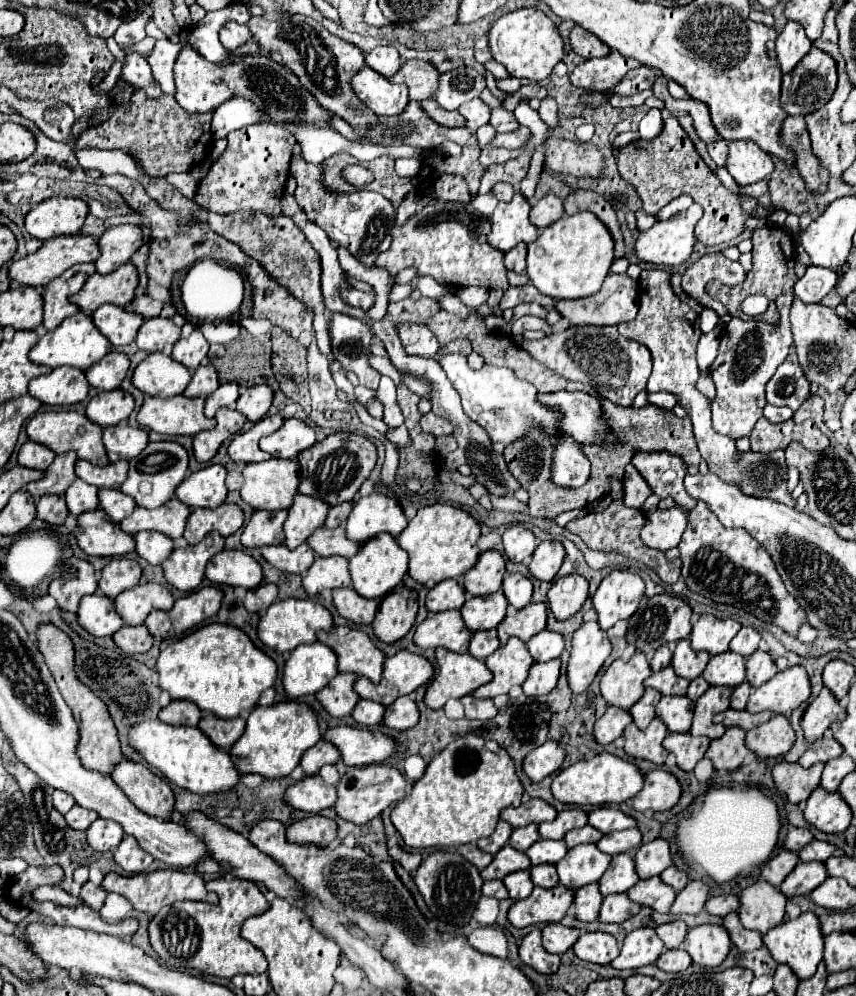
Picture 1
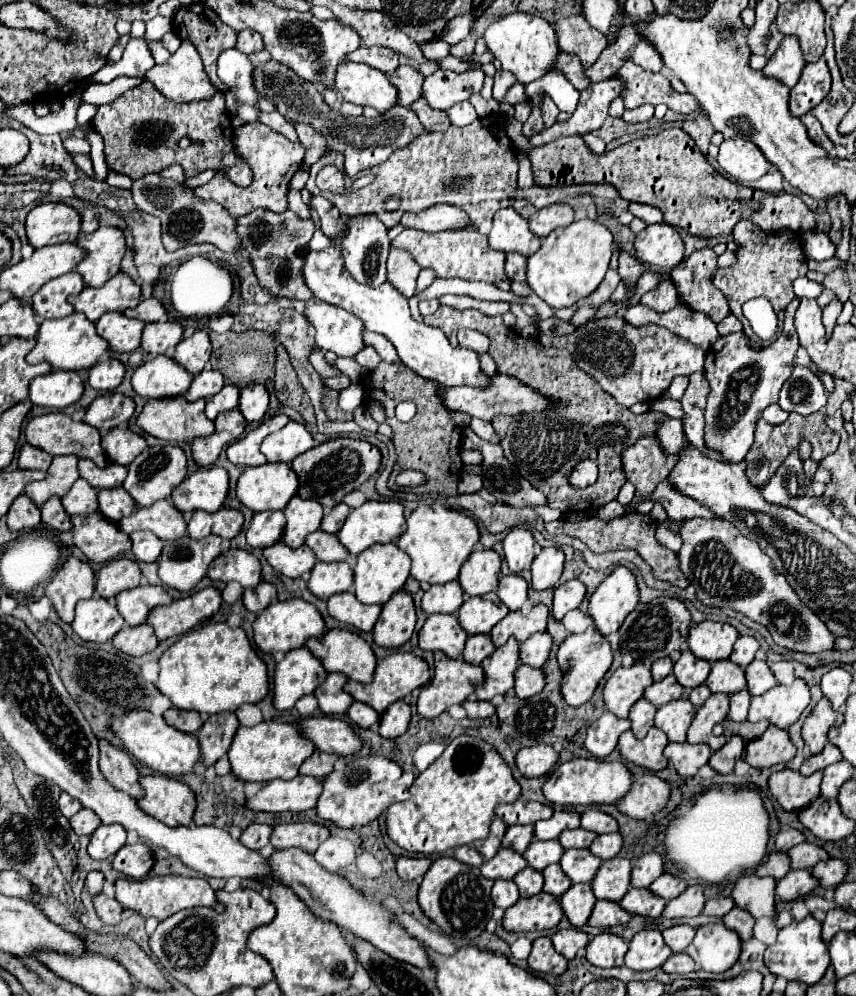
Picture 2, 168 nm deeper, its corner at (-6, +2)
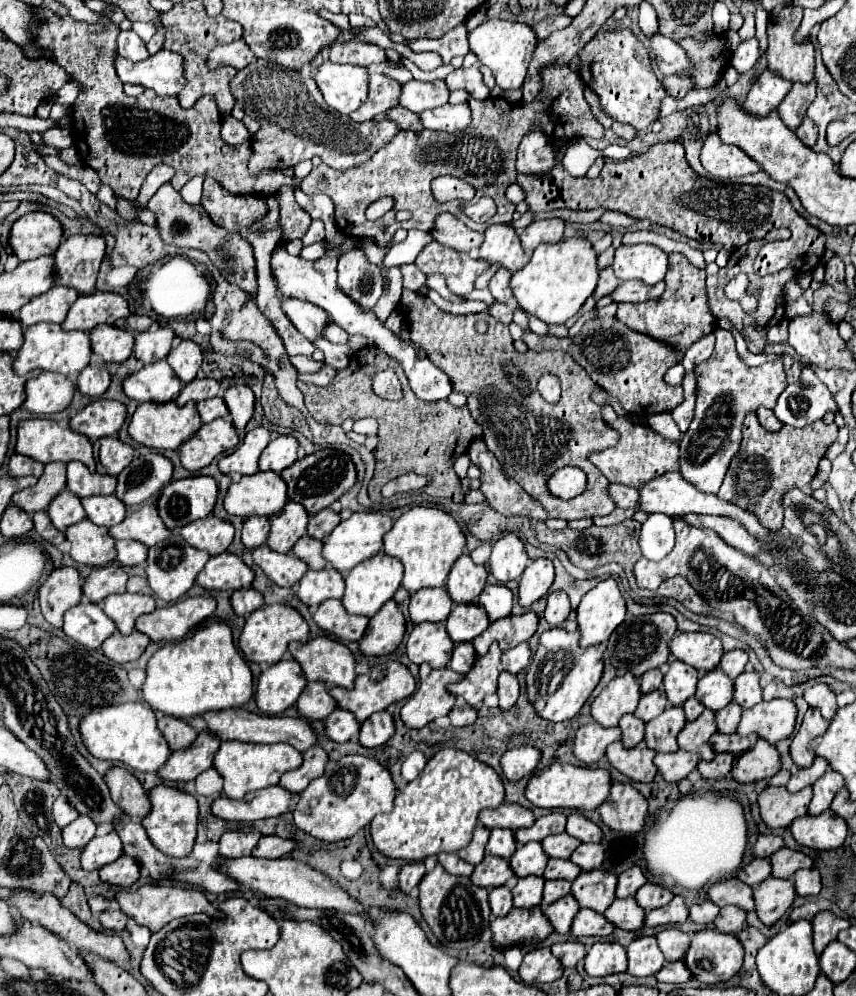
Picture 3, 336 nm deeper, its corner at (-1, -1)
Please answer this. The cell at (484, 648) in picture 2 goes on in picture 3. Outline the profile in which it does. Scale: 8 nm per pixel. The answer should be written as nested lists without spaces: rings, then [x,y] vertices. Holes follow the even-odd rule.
[[[469,642],[457,644],[457,648],[453,650],[449,668],[459,672],[459,674],[467,674],[473,664],[475,664],[475,650],[473,650],[473,646]]]

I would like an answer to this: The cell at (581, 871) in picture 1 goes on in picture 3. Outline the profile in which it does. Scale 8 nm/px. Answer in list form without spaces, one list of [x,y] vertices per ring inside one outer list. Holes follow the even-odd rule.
[[[549,860],[543,878],[545,880],[569,880],[573,882],[579,876],[581,868],[577,868],[571,860]]]

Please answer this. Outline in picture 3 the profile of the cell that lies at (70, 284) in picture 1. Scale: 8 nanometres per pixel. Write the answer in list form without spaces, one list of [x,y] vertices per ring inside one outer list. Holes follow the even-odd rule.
[[[53,286],[49,292],[31,298],[19,312],[21,326],[31,326],[37,322],[55,322],[61,324],[77,300],[77,290],[67,286]]]

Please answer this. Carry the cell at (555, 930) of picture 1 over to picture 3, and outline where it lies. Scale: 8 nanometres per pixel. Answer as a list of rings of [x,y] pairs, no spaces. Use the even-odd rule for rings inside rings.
[[[561,942],[561,944],[553,944],[551,952],[555,958],[561,960],[561,964],[565,968],[575,968],[579,962],[583,962],[587,950],[581,942]]]

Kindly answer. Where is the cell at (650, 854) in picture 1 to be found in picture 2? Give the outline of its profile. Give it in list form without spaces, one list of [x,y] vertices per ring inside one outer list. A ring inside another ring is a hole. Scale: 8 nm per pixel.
[[[650,851],[634,861],[632,887],[650,887],[652,881],[656,881],[662,873],[664,873],[662,855],[656,851]]]

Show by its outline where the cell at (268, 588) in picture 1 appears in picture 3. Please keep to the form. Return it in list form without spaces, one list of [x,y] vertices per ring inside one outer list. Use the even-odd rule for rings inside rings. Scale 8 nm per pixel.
[[[253,588],[237,590],[237,592],[233,592],[233,596],[231,596],[231,606],[233,606],[233,610],[235,610],[239,616],[249,614],[249,612],[261,608],[263,604],[265,604],[265,602],[263,602],[263,596],[261,596],[257,590],[253,590]]]

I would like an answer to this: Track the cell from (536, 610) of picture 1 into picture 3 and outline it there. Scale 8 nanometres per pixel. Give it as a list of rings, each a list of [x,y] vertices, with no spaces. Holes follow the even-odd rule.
[[[525,612],[521,616],[507,616],[507,618],[495,620],[471,644],[477,656],[483,656],[493,642],[497,642],[501,650],[509,650],[521,642],[527,642],[535,634],[537,622],[539,618],[535,612]]]

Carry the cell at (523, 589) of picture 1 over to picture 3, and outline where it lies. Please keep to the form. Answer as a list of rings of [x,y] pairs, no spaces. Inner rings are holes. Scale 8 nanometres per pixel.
[[[495,584],[495,586],[485,586],[483,592],[479,594],[479,604],[485,608],[487,616],[491,622],[505,618],[511,614],[511,606],[513,606],[513,594],[509,588],[505,588],[503,584]]]

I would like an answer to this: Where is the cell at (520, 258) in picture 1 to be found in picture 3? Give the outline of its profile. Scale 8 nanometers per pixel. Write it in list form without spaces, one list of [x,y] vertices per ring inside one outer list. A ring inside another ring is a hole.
[[[499,266],[499,270],[497,270],[497,274],[489,280],[489,292],[491,292],[491,296],[497,300],[497,302],[501,302],[501,304],[505,304],[505,302],[509,302],[511,300],[511,288],[509,288],[509,280],[511,280],[511,274],[509,274],[509,270],[505,270],[505,268],[501,268]]]

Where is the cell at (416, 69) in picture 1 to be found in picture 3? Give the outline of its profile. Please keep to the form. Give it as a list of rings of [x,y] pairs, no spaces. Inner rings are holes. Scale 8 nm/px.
[[[383,74],[369,76],[367,102],[361,108],[357,108],[351,114],[351,118],[355,122],[367,122],[367,120],[373,120],[381,112],[391,110],[393,106],[399,104],[399,88],[401,88],[401,84],[397,84],[395,80],[391,80]]]

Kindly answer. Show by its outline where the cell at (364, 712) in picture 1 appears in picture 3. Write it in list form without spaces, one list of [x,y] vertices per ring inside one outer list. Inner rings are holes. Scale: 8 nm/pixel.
[[[337,708],[325,718],[325,734],[337,744],[355,740],[359,734],[359,722],[355,720],[355,716],[351,716],[351,712]]]

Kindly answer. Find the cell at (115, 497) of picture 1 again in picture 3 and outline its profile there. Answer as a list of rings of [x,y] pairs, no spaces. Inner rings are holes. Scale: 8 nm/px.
[[[115,494],[111,496],[89,496],[83,498],[83,508],[87,518],[97,526],[115,526],[125,518],[125,504],[117,500]]]

